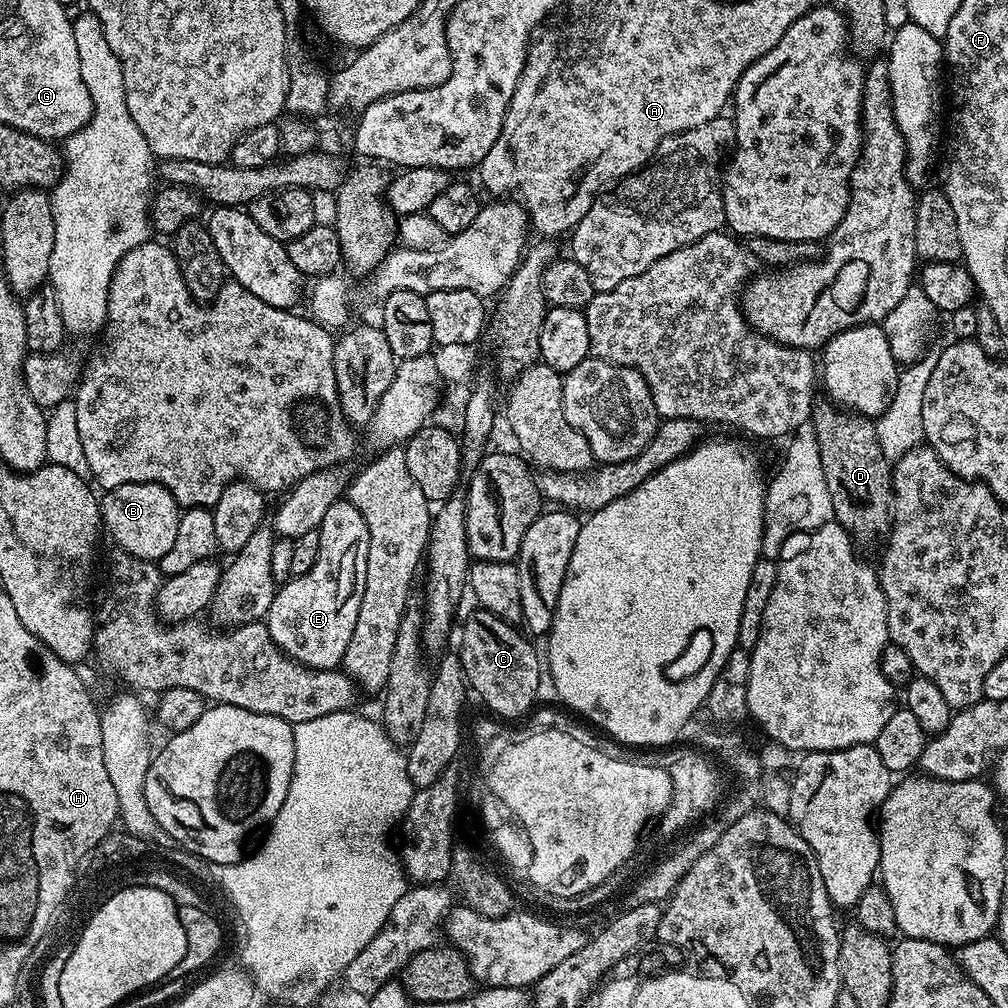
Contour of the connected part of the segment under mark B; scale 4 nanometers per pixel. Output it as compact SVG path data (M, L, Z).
M123 484L103 495L102 524L121 553L141 562L159 562L162 554L174 546L182 509L170 490L160 484Z

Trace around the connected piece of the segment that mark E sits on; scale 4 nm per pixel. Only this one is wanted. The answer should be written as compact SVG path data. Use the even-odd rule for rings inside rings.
M341 498L326 510L318 531L320 556L304 576L292 576L277 587L266 623L270 638L285 656L308 668L339 669L346 646L350 646L350 634L354 634L354 622L358 622L358 606L362 606L370 530L359 510Z

